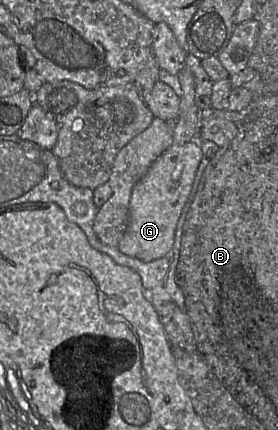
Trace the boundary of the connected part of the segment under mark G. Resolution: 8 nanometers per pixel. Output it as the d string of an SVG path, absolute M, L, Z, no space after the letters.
M189 141L171 145L134 185L129 204L129 224L118 249L125 255L150 262L167 255L175 240L177 222L192 189L203 157L200 145Z

